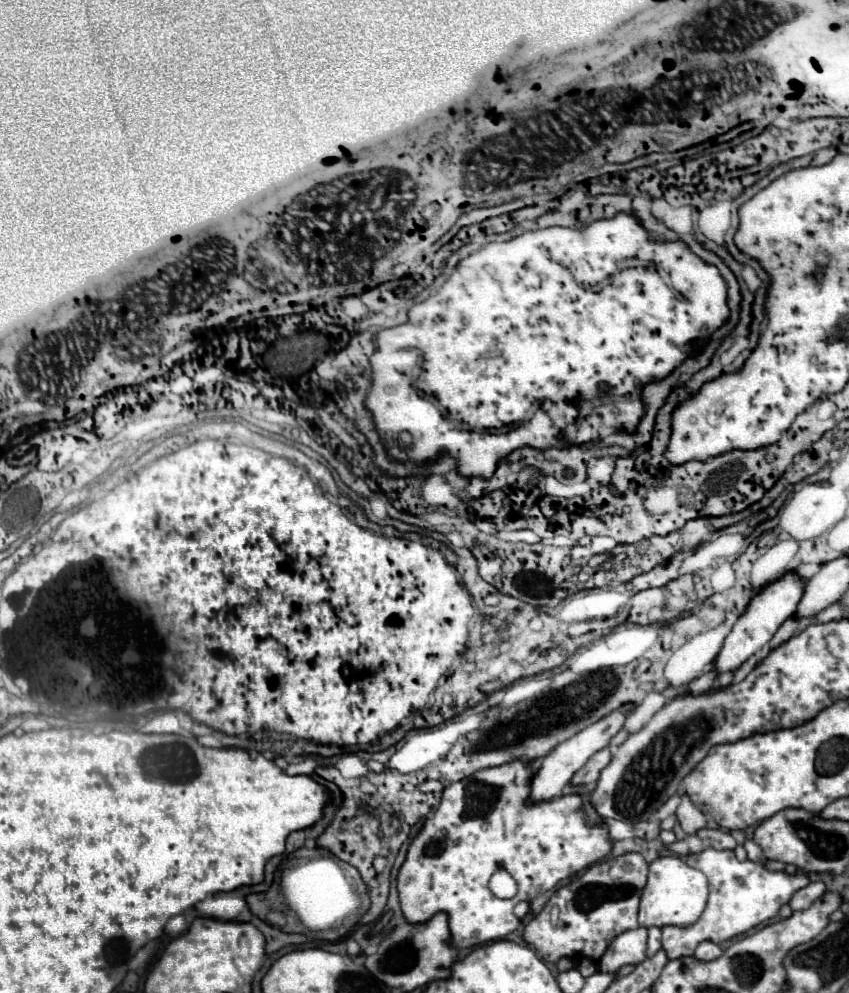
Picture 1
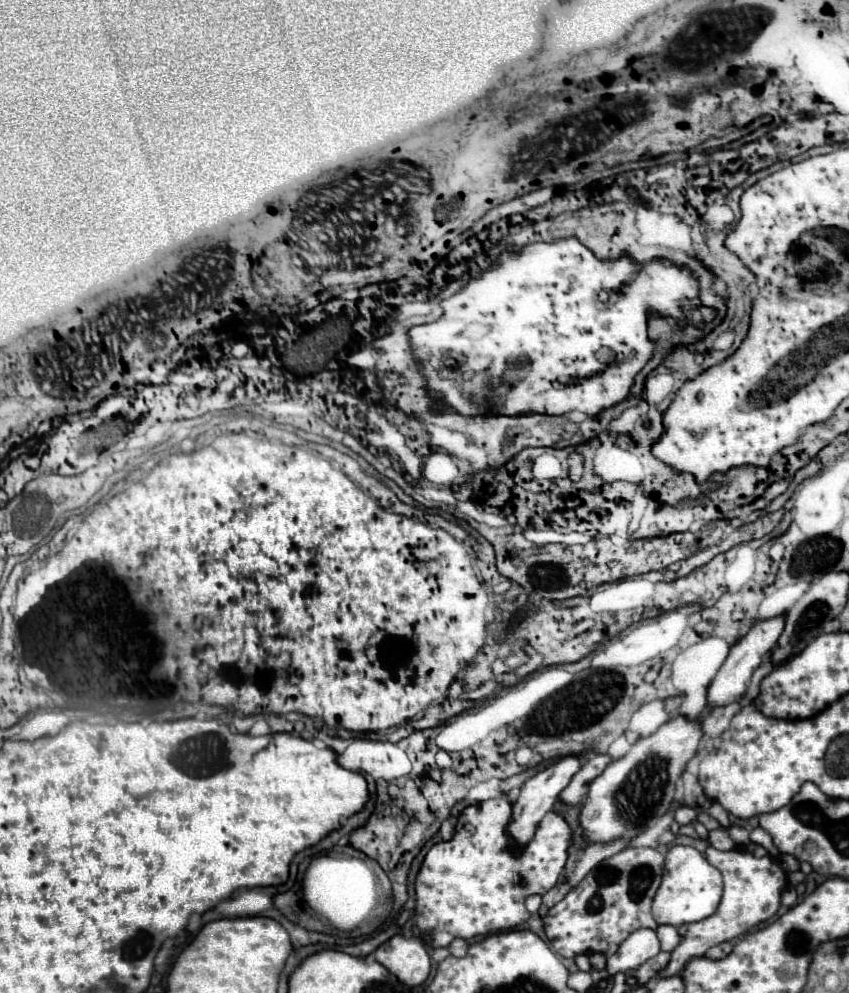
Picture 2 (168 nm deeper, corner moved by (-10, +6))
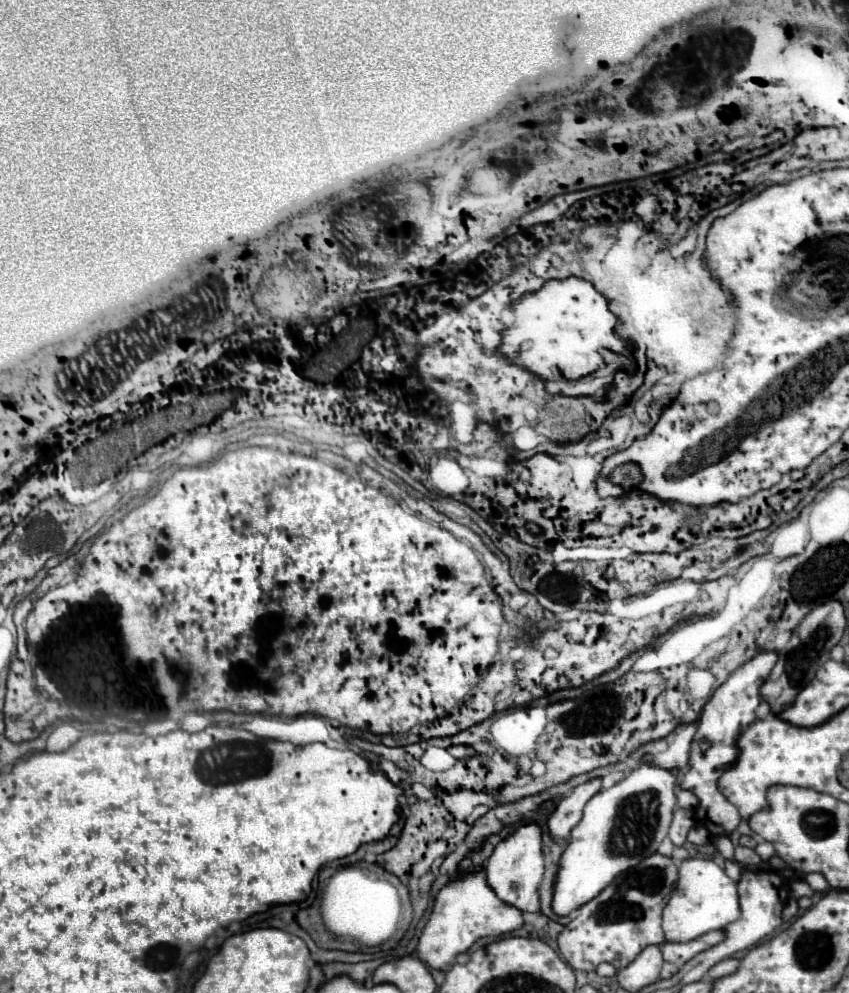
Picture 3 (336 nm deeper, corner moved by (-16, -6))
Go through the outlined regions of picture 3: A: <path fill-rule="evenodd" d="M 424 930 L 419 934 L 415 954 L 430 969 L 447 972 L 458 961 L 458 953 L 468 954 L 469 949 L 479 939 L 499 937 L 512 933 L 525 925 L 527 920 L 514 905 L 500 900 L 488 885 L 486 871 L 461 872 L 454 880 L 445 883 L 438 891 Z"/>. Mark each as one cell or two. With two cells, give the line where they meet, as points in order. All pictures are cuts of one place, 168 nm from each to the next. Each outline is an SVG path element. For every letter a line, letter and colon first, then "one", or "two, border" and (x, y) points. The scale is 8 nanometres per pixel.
A: one

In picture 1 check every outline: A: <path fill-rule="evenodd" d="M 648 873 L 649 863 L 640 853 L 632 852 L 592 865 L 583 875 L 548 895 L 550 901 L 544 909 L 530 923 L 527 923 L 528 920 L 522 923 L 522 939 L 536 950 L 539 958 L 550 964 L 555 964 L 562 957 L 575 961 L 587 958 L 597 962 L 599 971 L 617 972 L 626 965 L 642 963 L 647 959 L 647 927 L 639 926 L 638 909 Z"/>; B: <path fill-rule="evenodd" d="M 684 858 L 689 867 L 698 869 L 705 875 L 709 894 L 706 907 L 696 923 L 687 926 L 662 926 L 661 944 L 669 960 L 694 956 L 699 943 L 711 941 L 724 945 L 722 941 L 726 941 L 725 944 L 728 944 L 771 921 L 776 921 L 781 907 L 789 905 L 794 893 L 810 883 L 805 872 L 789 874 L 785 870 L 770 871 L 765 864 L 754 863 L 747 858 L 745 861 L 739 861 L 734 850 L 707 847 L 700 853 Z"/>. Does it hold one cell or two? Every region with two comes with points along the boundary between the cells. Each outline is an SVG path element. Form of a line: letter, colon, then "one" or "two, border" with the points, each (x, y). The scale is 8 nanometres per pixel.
A: two, border (638, 926), (620, 932), (611, 941), (603, 955), (596, 961)
B: one

